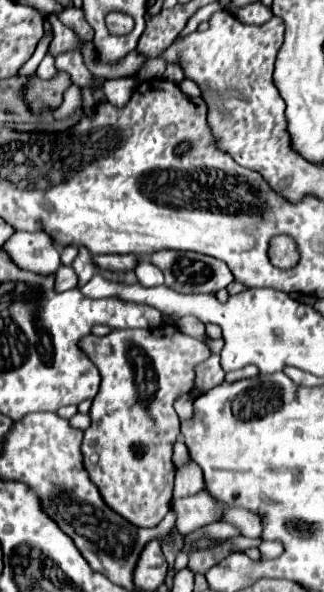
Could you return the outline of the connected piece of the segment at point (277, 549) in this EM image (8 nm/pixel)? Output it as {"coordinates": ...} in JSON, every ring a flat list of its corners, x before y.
{"coordinates":[[263,541,259,545,259,551,261,551,261,561,265,559,275,559,283,553,283,545,279,541]]}

